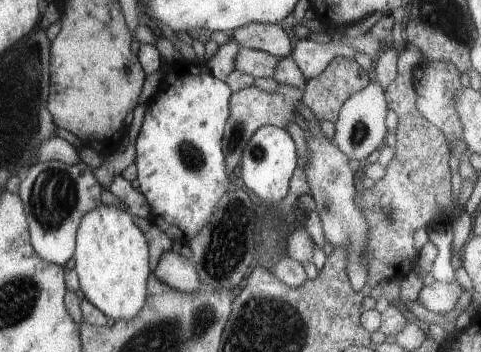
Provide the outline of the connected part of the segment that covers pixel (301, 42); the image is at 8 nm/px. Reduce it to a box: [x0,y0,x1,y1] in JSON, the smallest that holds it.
[290,32,391,80]

